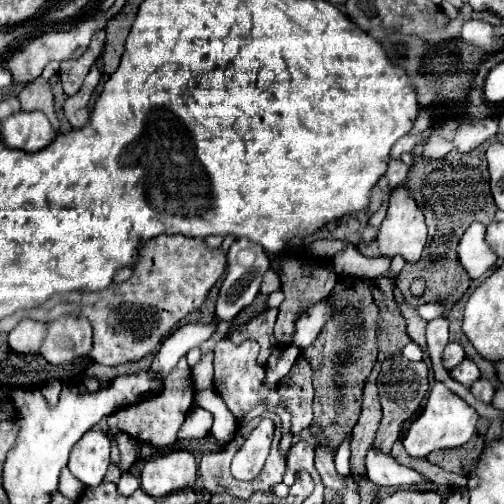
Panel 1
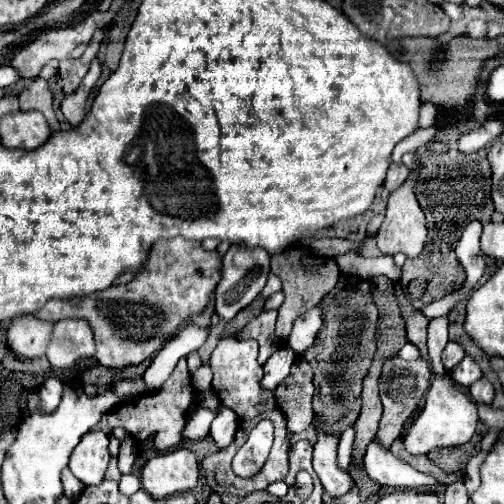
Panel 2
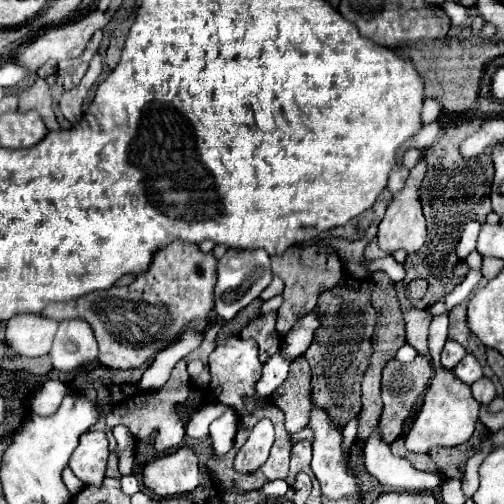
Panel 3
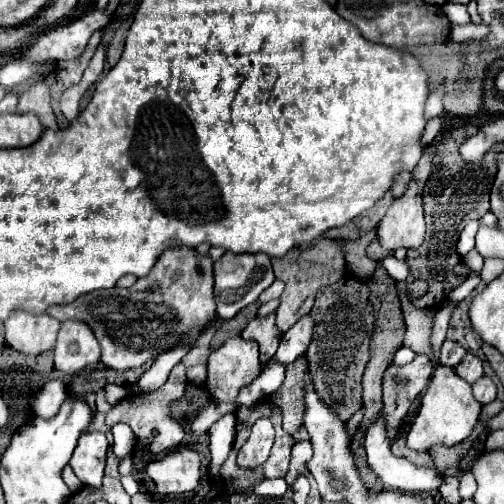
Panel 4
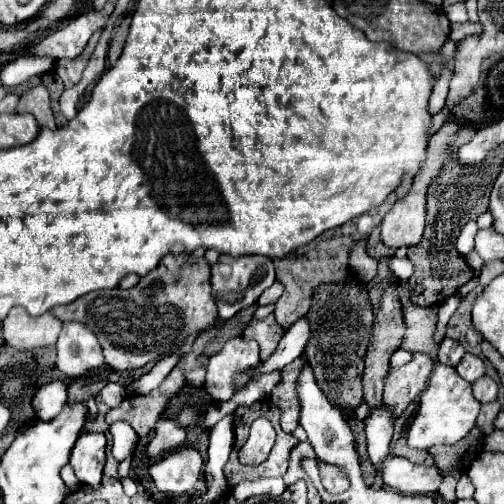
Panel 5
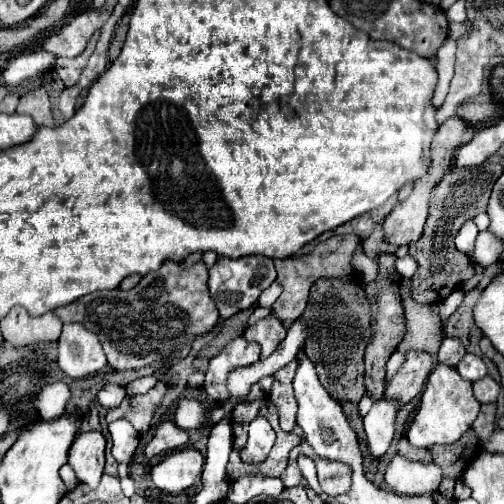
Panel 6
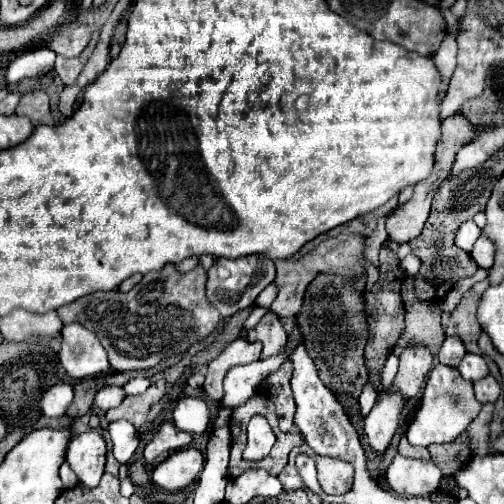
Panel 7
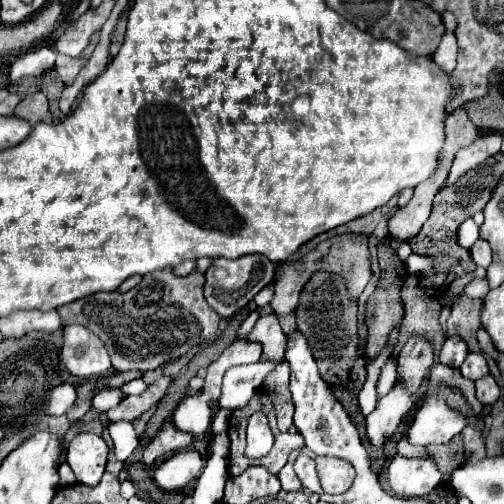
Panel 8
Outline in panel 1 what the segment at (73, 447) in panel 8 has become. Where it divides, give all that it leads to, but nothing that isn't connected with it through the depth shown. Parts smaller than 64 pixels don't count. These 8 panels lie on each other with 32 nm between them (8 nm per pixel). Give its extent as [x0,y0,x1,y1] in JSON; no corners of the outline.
[68,430,110,486]

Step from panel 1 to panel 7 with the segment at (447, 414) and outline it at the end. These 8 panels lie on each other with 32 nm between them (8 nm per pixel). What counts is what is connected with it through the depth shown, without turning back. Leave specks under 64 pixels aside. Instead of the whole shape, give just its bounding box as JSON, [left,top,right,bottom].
[406,364,482,446]

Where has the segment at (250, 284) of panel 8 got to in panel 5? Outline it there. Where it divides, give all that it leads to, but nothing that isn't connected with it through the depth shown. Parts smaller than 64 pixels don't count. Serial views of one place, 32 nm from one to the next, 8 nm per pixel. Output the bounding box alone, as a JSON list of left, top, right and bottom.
[210,256,276,320]

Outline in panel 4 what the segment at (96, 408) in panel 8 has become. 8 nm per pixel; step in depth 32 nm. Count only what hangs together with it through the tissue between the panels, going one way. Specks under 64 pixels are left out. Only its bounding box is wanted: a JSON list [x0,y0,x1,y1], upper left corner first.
[104,384,128,406]

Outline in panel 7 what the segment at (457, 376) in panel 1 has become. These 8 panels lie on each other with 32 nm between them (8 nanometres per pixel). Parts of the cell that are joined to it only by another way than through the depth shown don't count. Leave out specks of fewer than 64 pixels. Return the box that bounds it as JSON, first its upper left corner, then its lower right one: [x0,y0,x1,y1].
[458,354,488,382]

